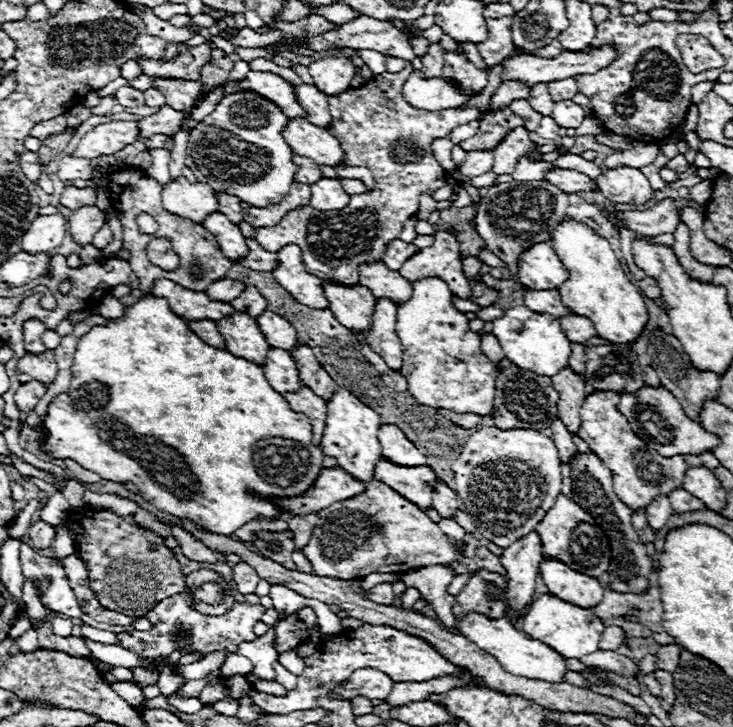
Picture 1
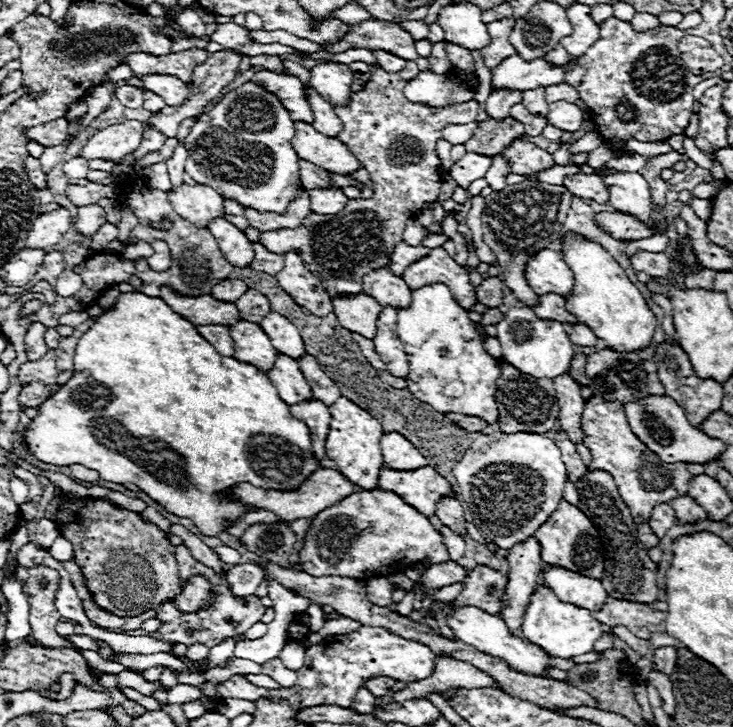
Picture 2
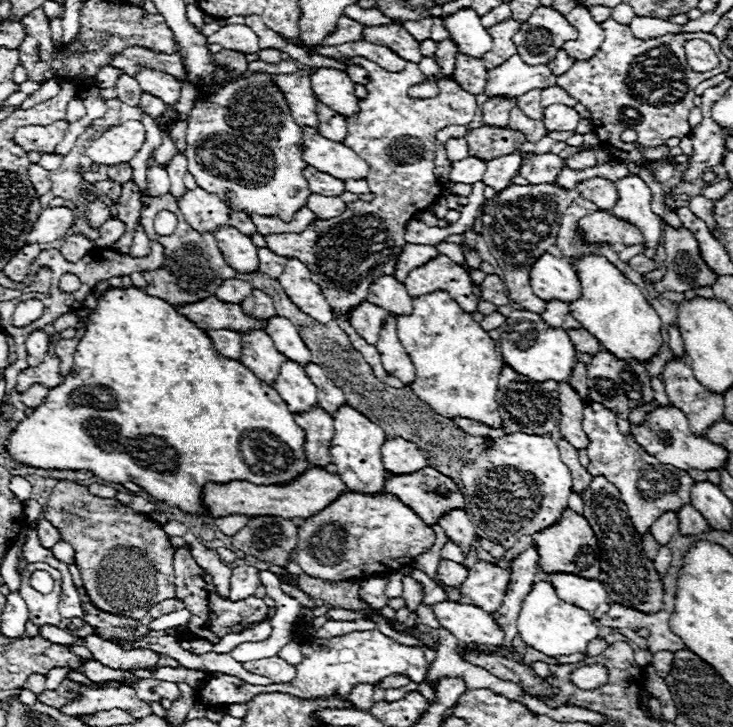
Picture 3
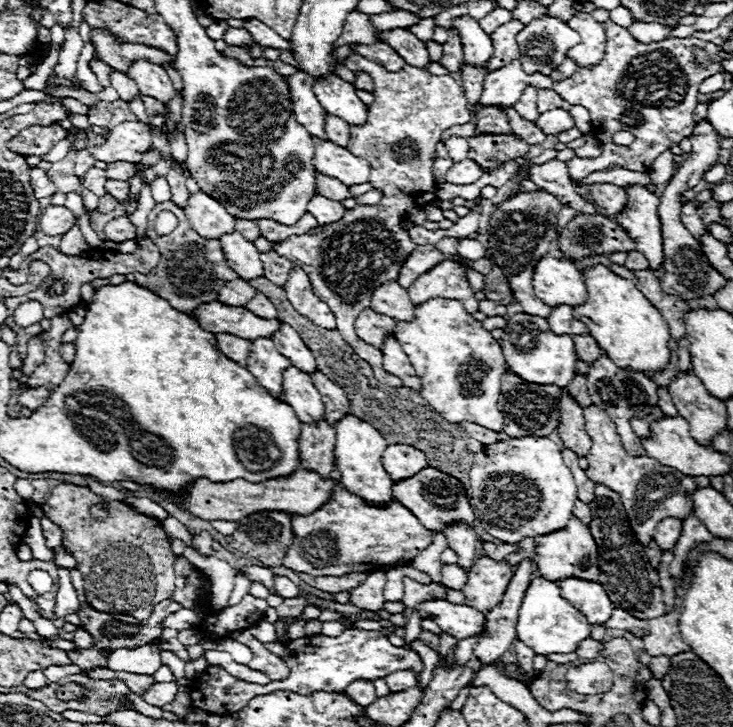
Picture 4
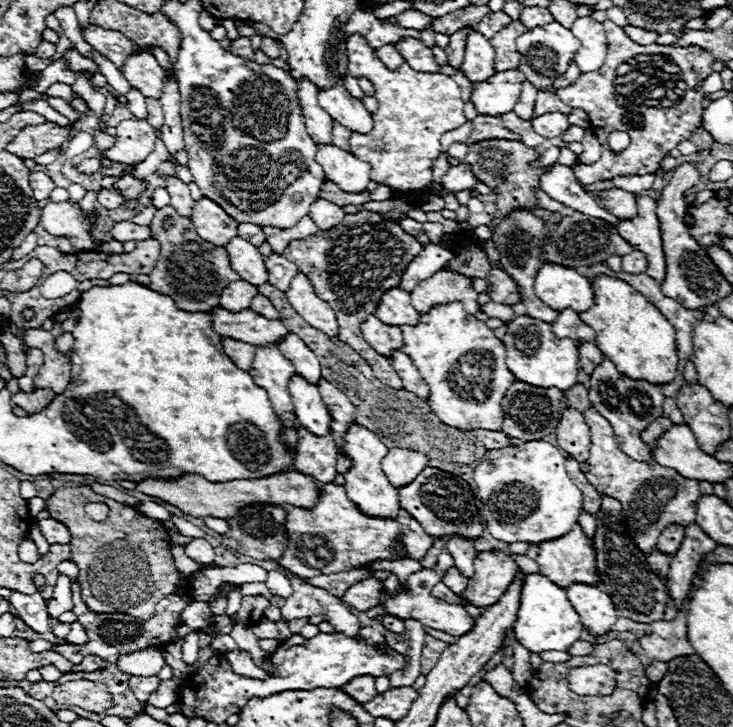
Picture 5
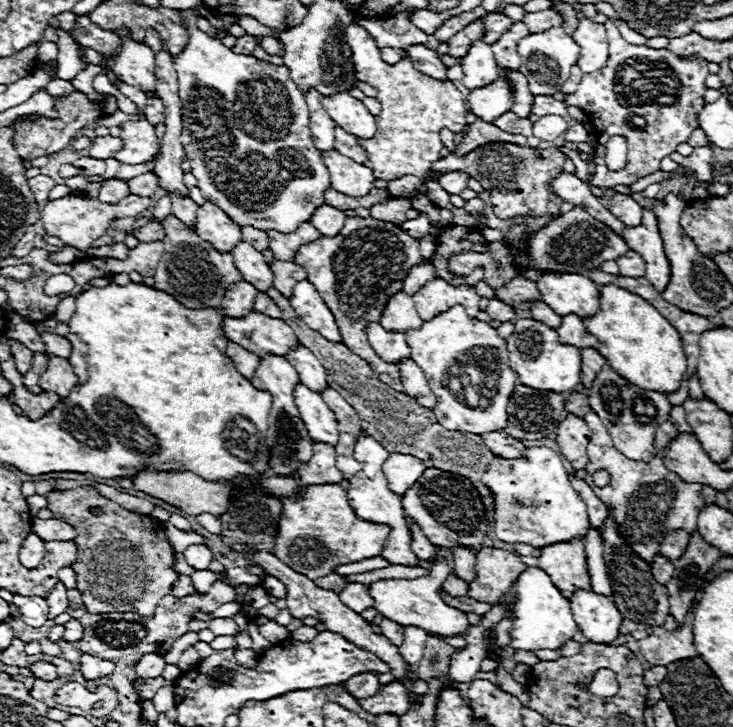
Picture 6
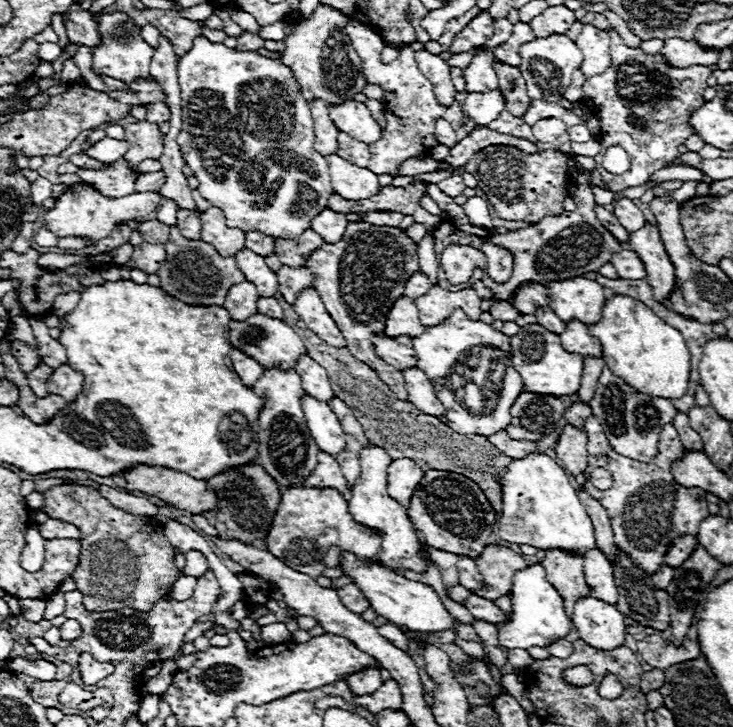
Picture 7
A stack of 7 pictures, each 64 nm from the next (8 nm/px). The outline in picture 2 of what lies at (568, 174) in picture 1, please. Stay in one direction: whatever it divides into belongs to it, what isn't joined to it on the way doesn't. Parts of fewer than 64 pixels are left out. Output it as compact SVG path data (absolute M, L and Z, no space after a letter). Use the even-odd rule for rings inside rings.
M572 174L564 178L566 190L570 190L574 196L580 198L592 198L596 202L608 202L608 190L600 176L590 174Z

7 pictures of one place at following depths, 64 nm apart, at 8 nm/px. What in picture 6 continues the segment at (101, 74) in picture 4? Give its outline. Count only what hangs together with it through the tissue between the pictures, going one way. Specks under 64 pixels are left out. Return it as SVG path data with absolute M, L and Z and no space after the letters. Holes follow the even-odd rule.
M56 30L58 32L58 48L60 48L60 54L56 58L56 64L58 64L58 76L62 80L72 80L78 72L86 70L88 64L82 62L80 58L80 52L78 52L78 44L70 38L70 34L66 34L64 30Z

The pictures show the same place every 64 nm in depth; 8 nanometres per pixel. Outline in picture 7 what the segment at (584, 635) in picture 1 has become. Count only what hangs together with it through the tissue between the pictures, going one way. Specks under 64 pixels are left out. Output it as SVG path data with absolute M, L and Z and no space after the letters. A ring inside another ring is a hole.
M540 564L528 566L526 570L520 570L514 574L512 584L512 608L514 608L514 620L498 631L498 640L502 648L546 648L548 644L564 638L572 632L574 624L564 608L564 598L558 594L558 590L546 580L546 572Z

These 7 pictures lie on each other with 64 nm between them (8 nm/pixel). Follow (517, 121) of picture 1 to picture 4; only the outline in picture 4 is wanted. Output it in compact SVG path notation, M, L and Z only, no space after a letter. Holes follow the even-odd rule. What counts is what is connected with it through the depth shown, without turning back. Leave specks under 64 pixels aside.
M478 134L468 138L470 152L468 158L480 162L484 170L494 168L508 158L524 156L528 152L528 144L516 134Z

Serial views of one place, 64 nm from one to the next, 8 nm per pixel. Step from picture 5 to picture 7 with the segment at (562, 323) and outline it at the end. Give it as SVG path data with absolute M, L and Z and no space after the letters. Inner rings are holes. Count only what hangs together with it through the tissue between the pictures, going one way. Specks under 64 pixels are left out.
M570 320L566 324L566 330L560 334L560 342L566 350L574 350L582 356L602 356L602 346L598 342L598 338L588 334L588 328L578 322L578 320Z

